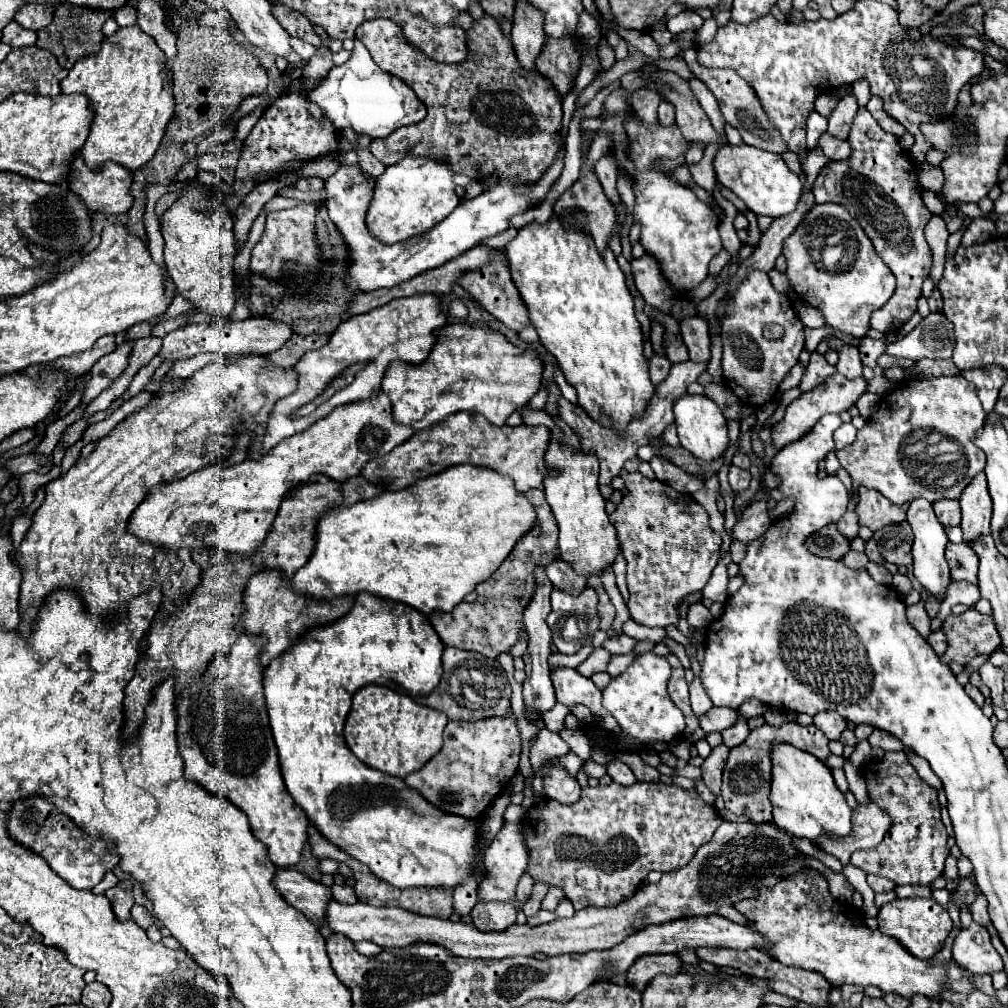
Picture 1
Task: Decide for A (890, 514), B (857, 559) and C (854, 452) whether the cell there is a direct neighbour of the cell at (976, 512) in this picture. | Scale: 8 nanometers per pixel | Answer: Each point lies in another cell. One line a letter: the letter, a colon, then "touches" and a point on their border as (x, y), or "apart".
A: apart
B: apart
C: touches (969, 483)

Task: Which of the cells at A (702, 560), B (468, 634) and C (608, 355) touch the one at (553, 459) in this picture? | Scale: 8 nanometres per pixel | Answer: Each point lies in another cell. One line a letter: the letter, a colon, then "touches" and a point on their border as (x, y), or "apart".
A: touches (615, 532)
B: touches (555, 520)
C: apart

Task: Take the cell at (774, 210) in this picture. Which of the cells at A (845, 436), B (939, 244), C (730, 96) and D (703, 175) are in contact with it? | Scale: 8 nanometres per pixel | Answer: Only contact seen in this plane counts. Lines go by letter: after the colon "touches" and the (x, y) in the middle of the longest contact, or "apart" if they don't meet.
A: apart
B: apart
C: touches (761, 149)
D: touches (712, 164)

